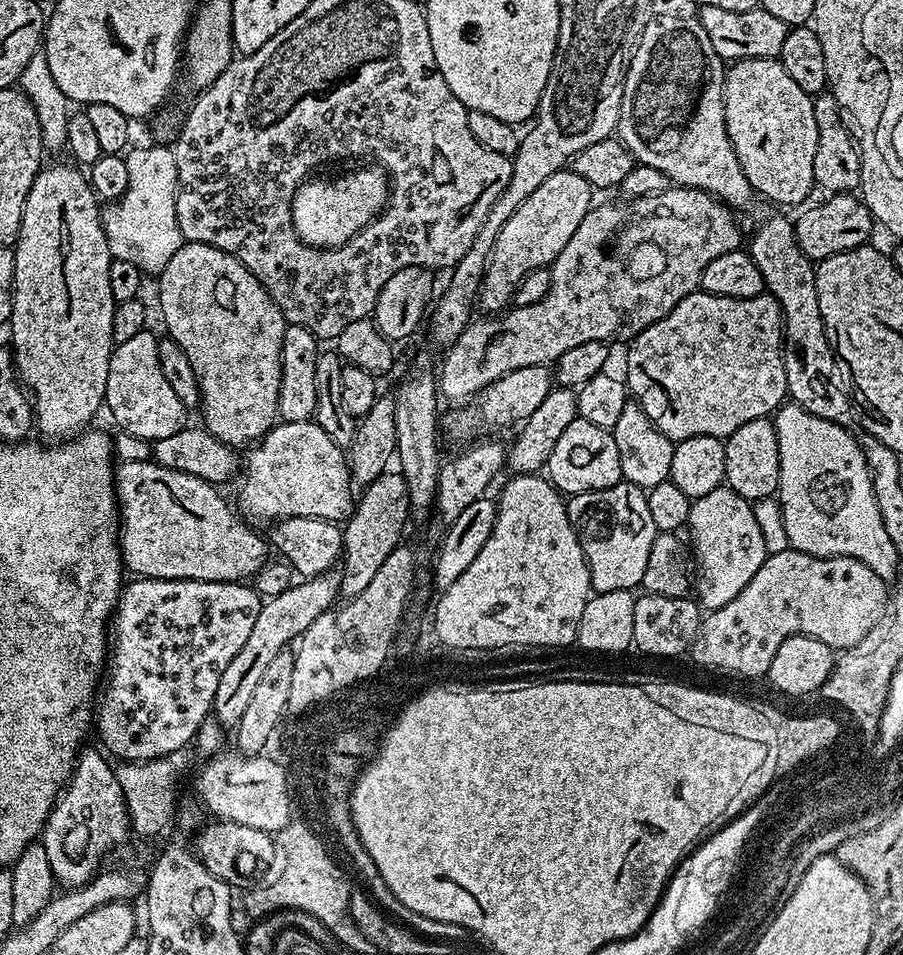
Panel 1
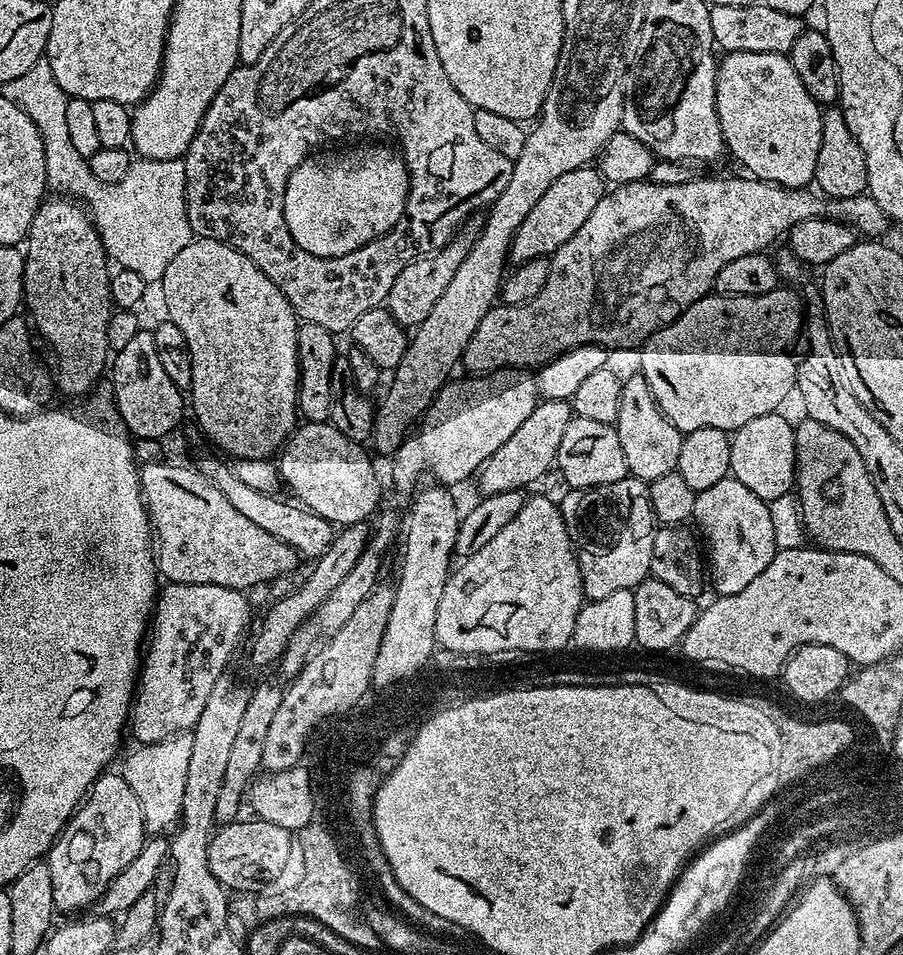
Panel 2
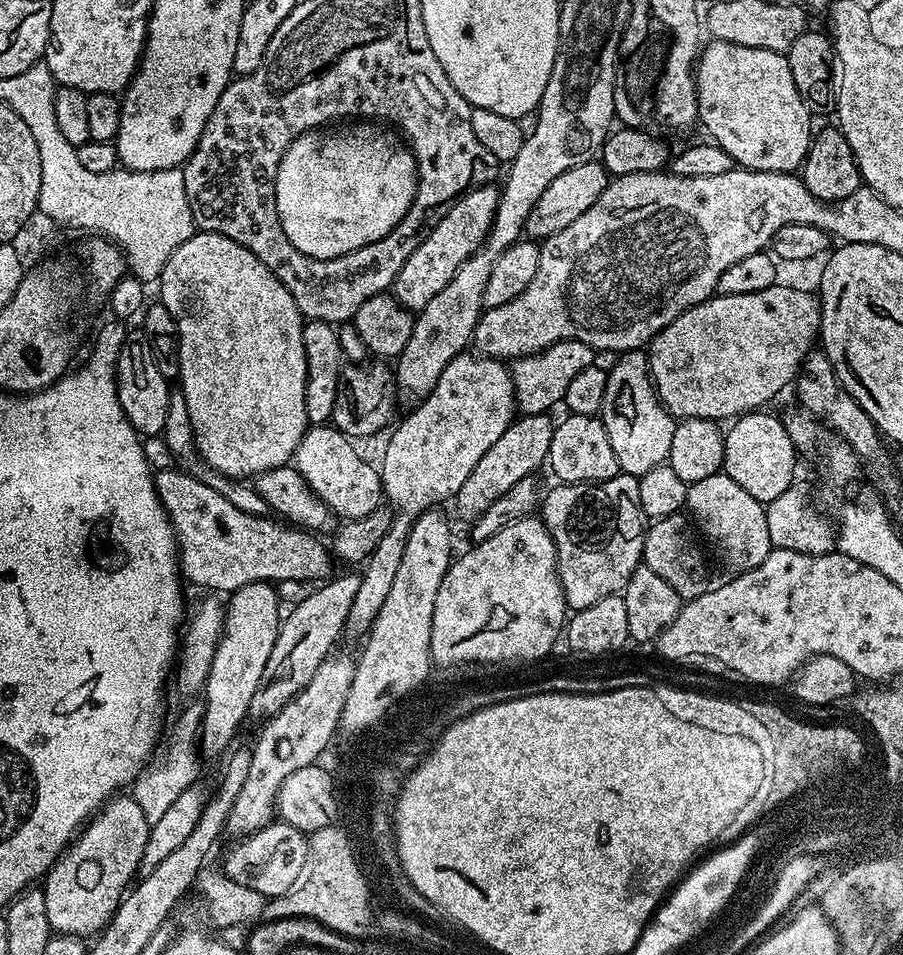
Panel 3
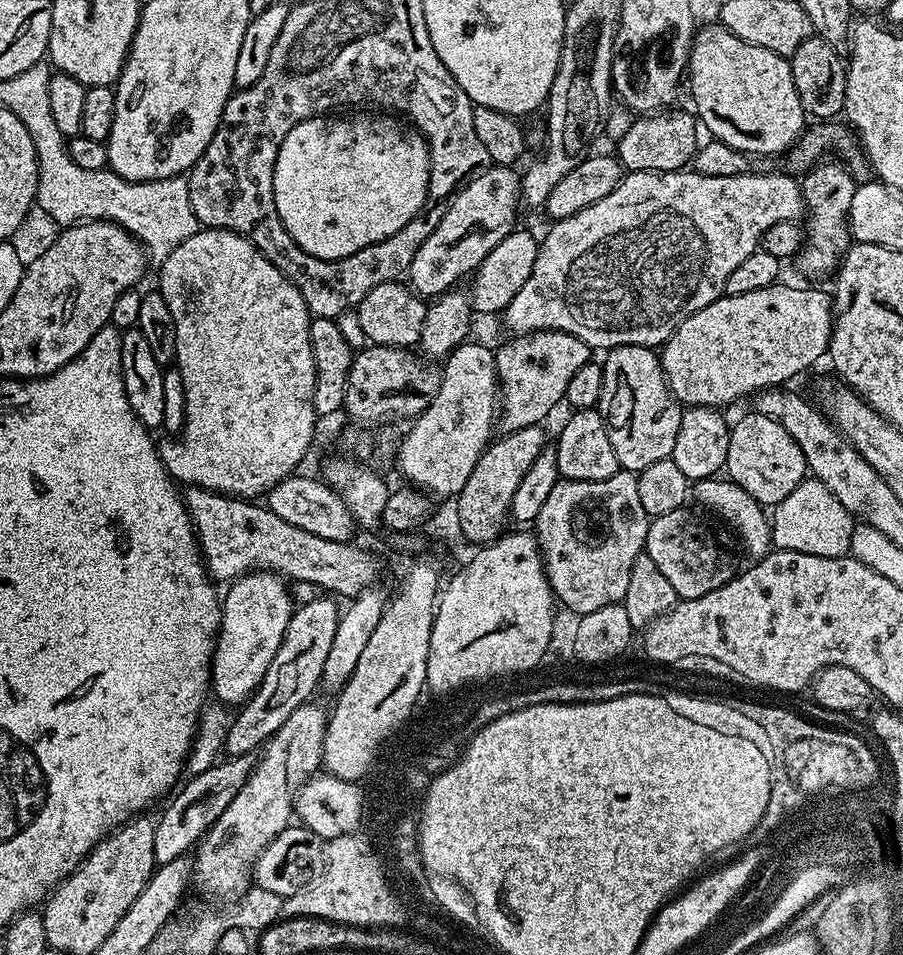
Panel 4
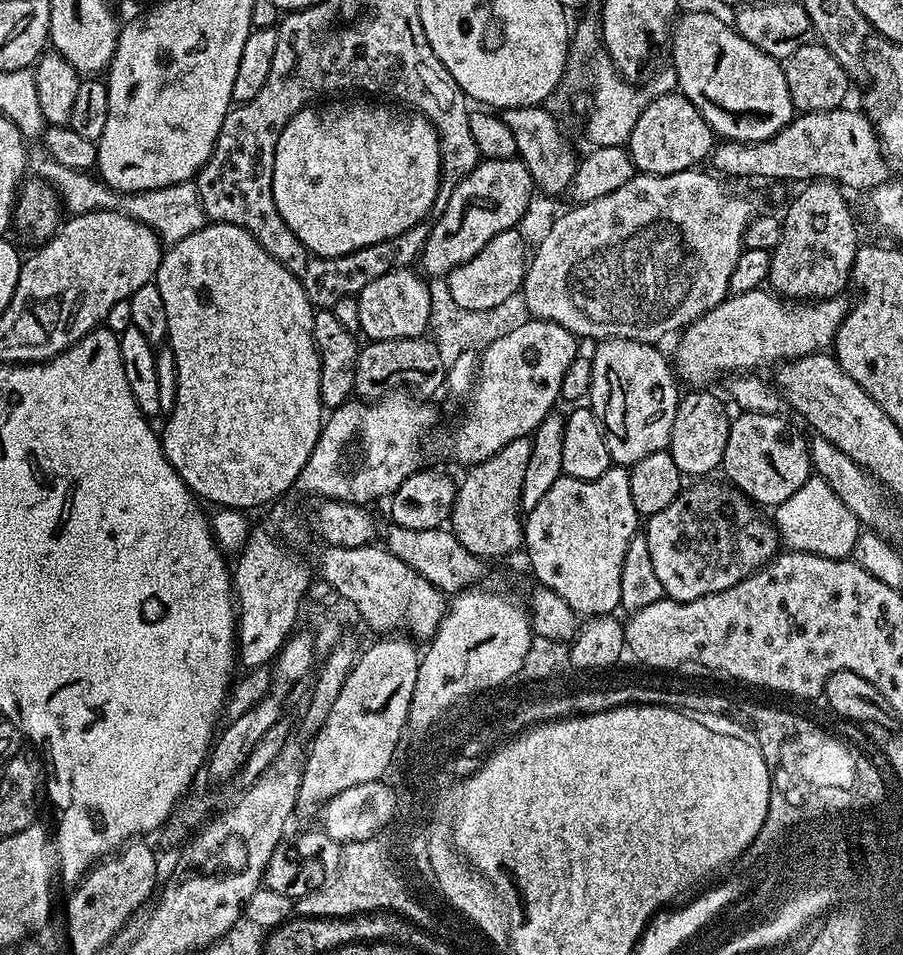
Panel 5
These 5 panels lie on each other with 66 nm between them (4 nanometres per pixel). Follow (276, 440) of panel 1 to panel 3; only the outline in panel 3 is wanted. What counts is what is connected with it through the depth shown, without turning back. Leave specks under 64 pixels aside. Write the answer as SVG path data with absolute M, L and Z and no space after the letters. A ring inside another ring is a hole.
M312 426L298 442L294 466L302 478L326 502L337 517L345 521L366 517L382 504L384 495L377 465L360 457L349 437L341 434L335 426Z

